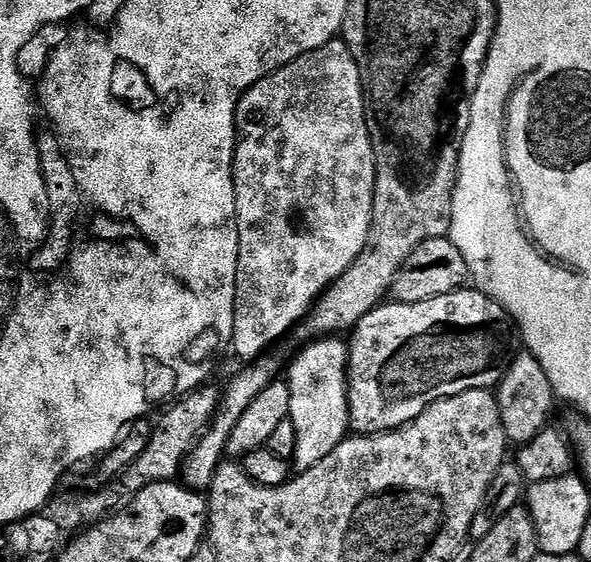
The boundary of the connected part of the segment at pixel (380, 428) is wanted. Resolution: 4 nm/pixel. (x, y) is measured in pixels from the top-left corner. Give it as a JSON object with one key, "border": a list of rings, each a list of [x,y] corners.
{"border":[[[464,287],[453,291],[449,295],[437,295],[437,299],[425,299],[421,303],[384,303],[378,305],[365,319],[355,324],[349,337],[349,360],[347,362],[347,394],[349,395],[350,428],[356,434],[387,433],[391,429],[400,429],[405,423],[417,419],[417,415],[424,413],[433,403],[446,397],[461,395],[461,391],[474,389],[494,390],[501,383],[503,374],[509,371],[515,354],[520,352],[521,338],[515,328],[515,322],[510,315],[495,302],[494,297],[487,297],[478,288]]]}

